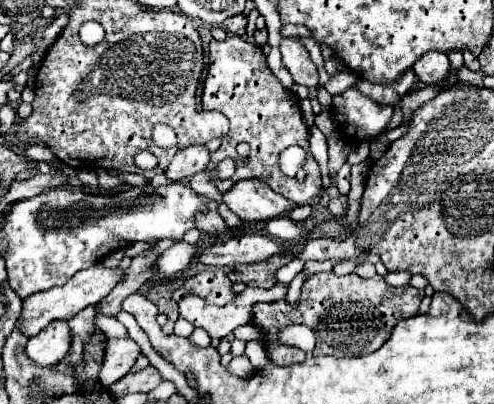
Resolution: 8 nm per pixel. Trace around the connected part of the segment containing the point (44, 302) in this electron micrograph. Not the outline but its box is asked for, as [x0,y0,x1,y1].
[21,262,123,338]

